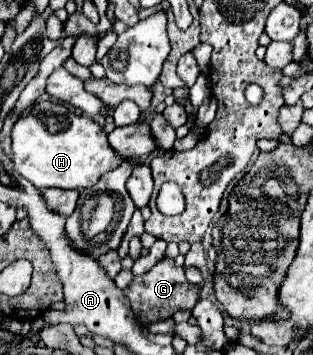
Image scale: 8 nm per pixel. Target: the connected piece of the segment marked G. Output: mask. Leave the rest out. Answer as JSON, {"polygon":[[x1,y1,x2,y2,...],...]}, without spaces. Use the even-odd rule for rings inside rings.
{"polygon":[[161,259,155,263,155,267,139,277,133,277,131,285,123,289,127,299,131,301,131,309,139,323,153,323,159,319,169,319,177,309,193,309,199,301,199,289,195,285,189,285,185,279,183,267,175,267,171,259]]}

